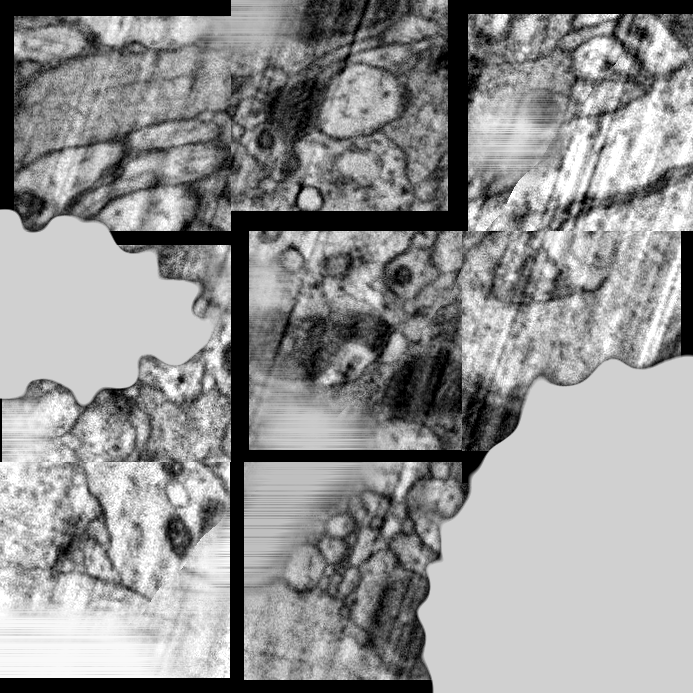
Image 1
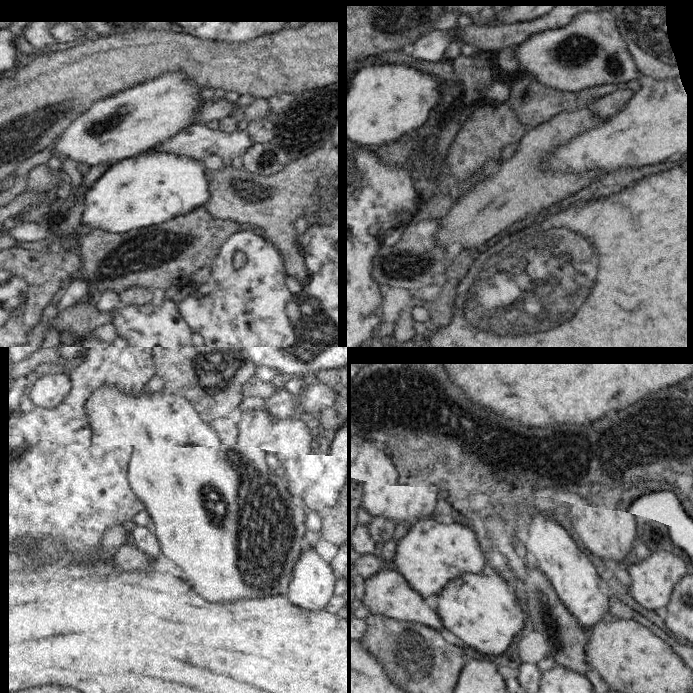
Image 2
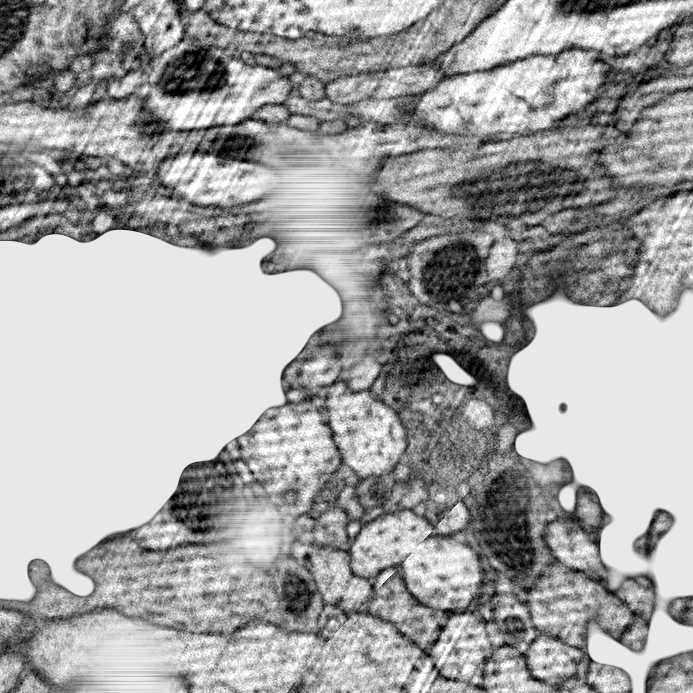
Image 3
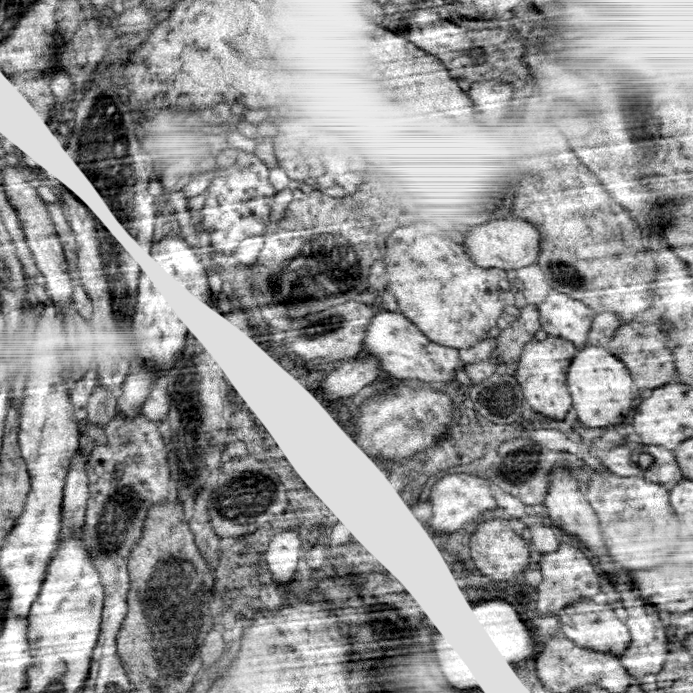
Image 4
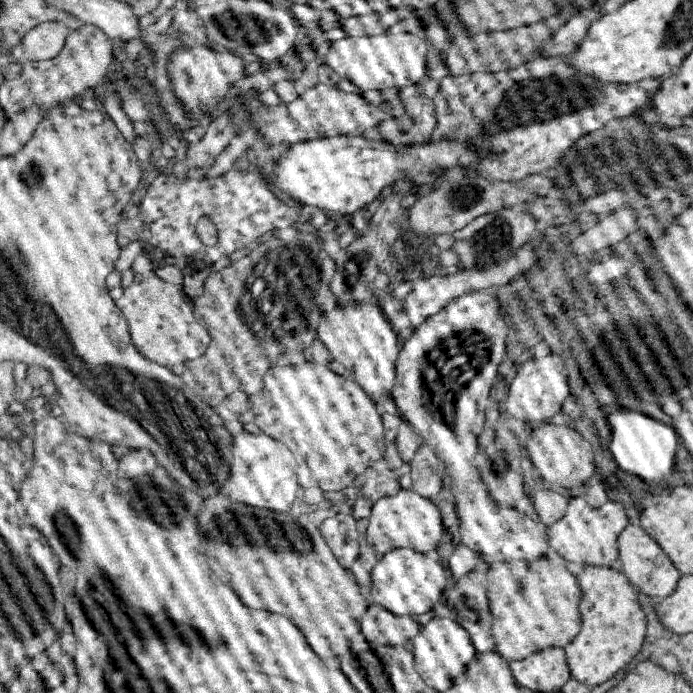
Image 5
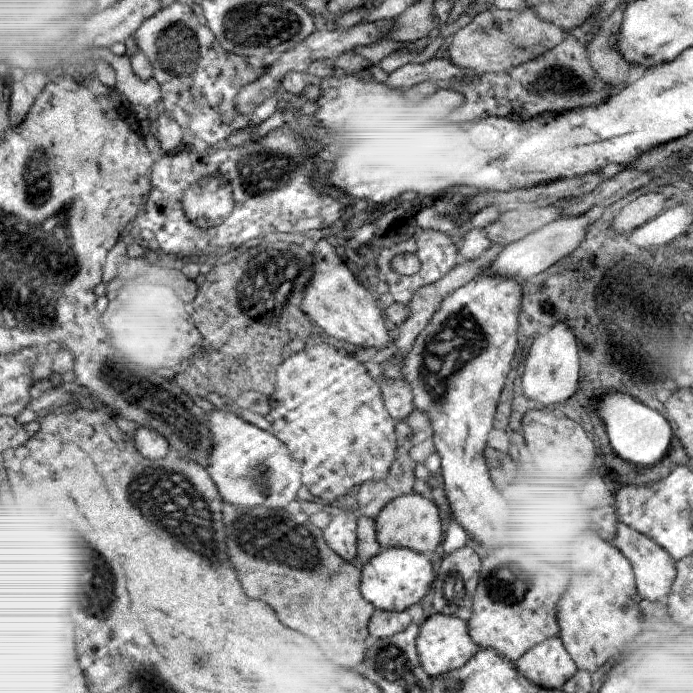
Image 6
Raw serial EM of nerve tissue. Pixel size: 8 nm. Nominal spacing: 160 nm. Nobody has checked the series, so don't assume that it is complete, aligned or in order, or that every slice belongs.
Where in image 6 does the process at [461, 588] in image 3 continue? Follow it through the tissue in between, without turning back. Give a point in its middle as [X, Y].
[395, 579]

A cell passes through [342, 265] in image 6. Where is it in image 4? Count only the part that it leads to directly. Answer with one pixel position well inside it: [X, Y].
[403, 352]

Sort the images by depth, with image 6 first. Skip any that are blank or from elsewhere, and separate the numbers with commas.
6, 5, 4, 3, 2, 1

